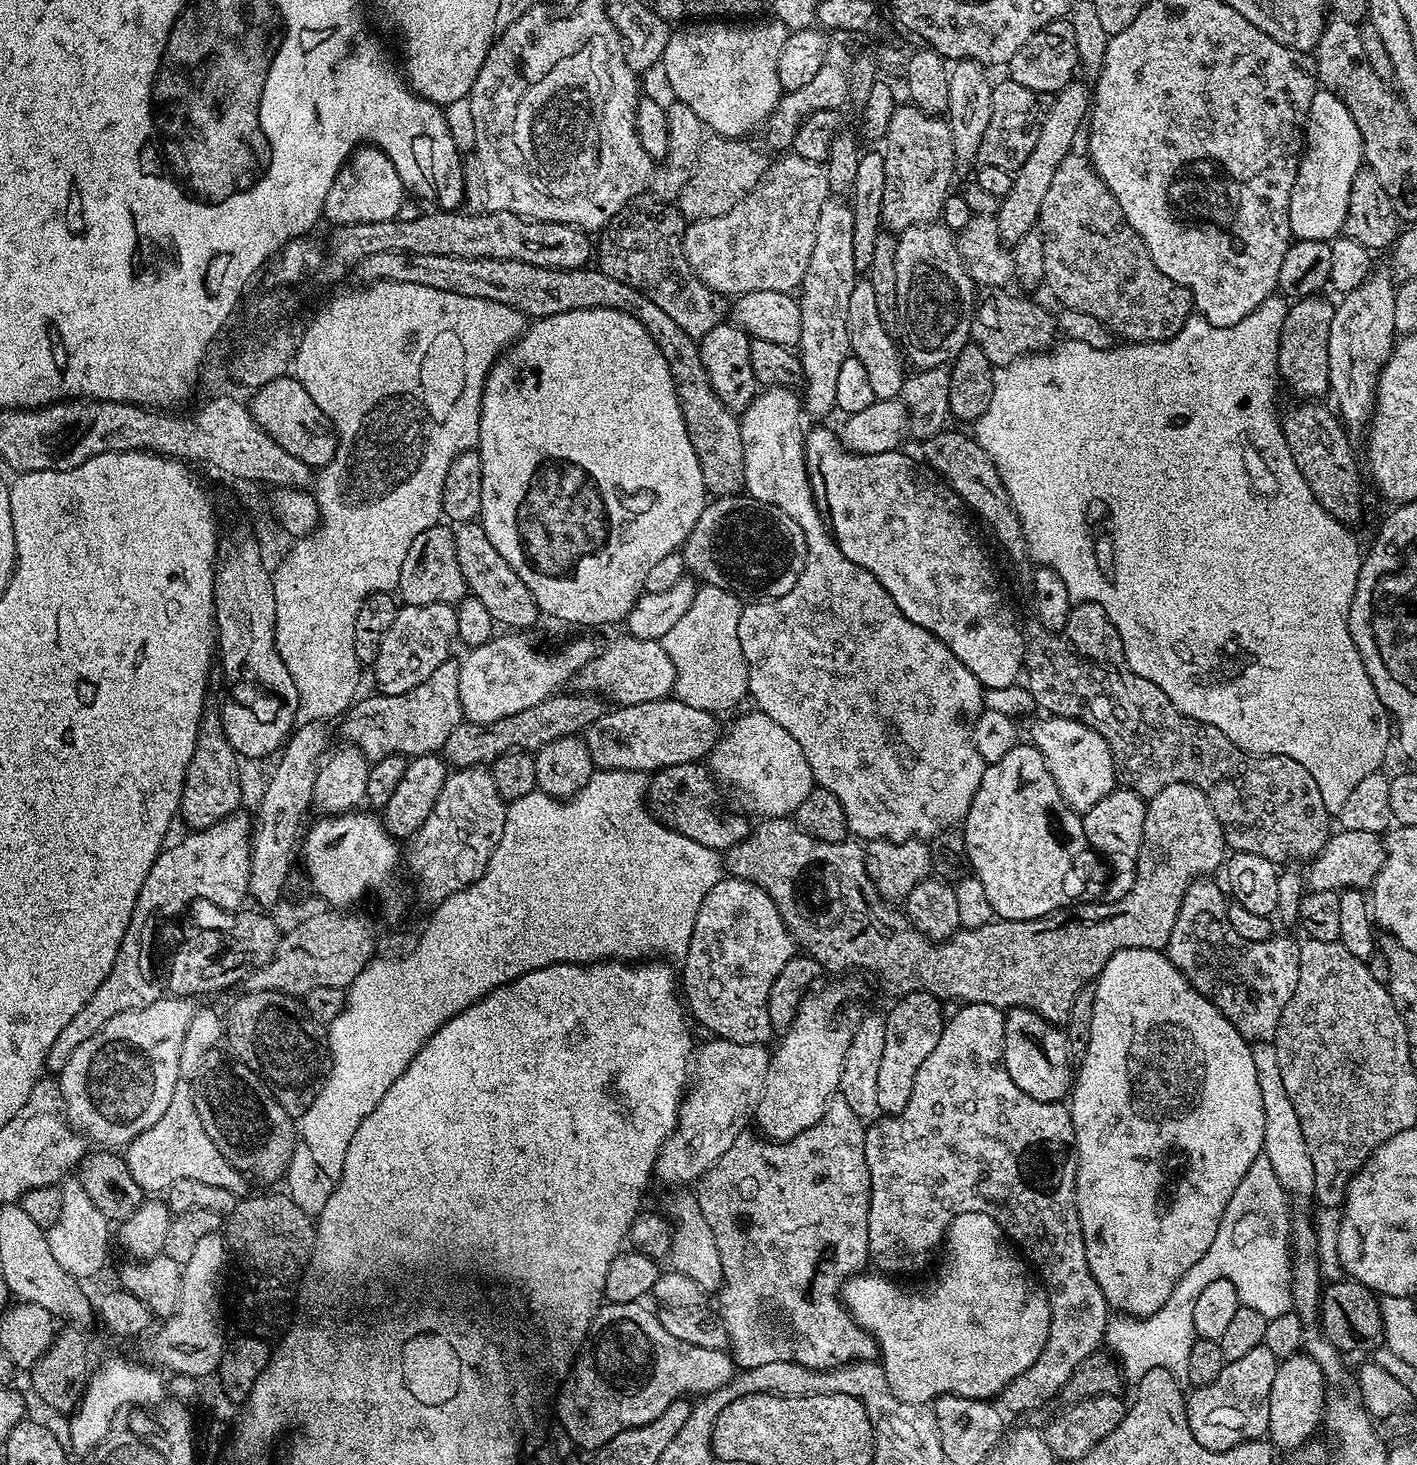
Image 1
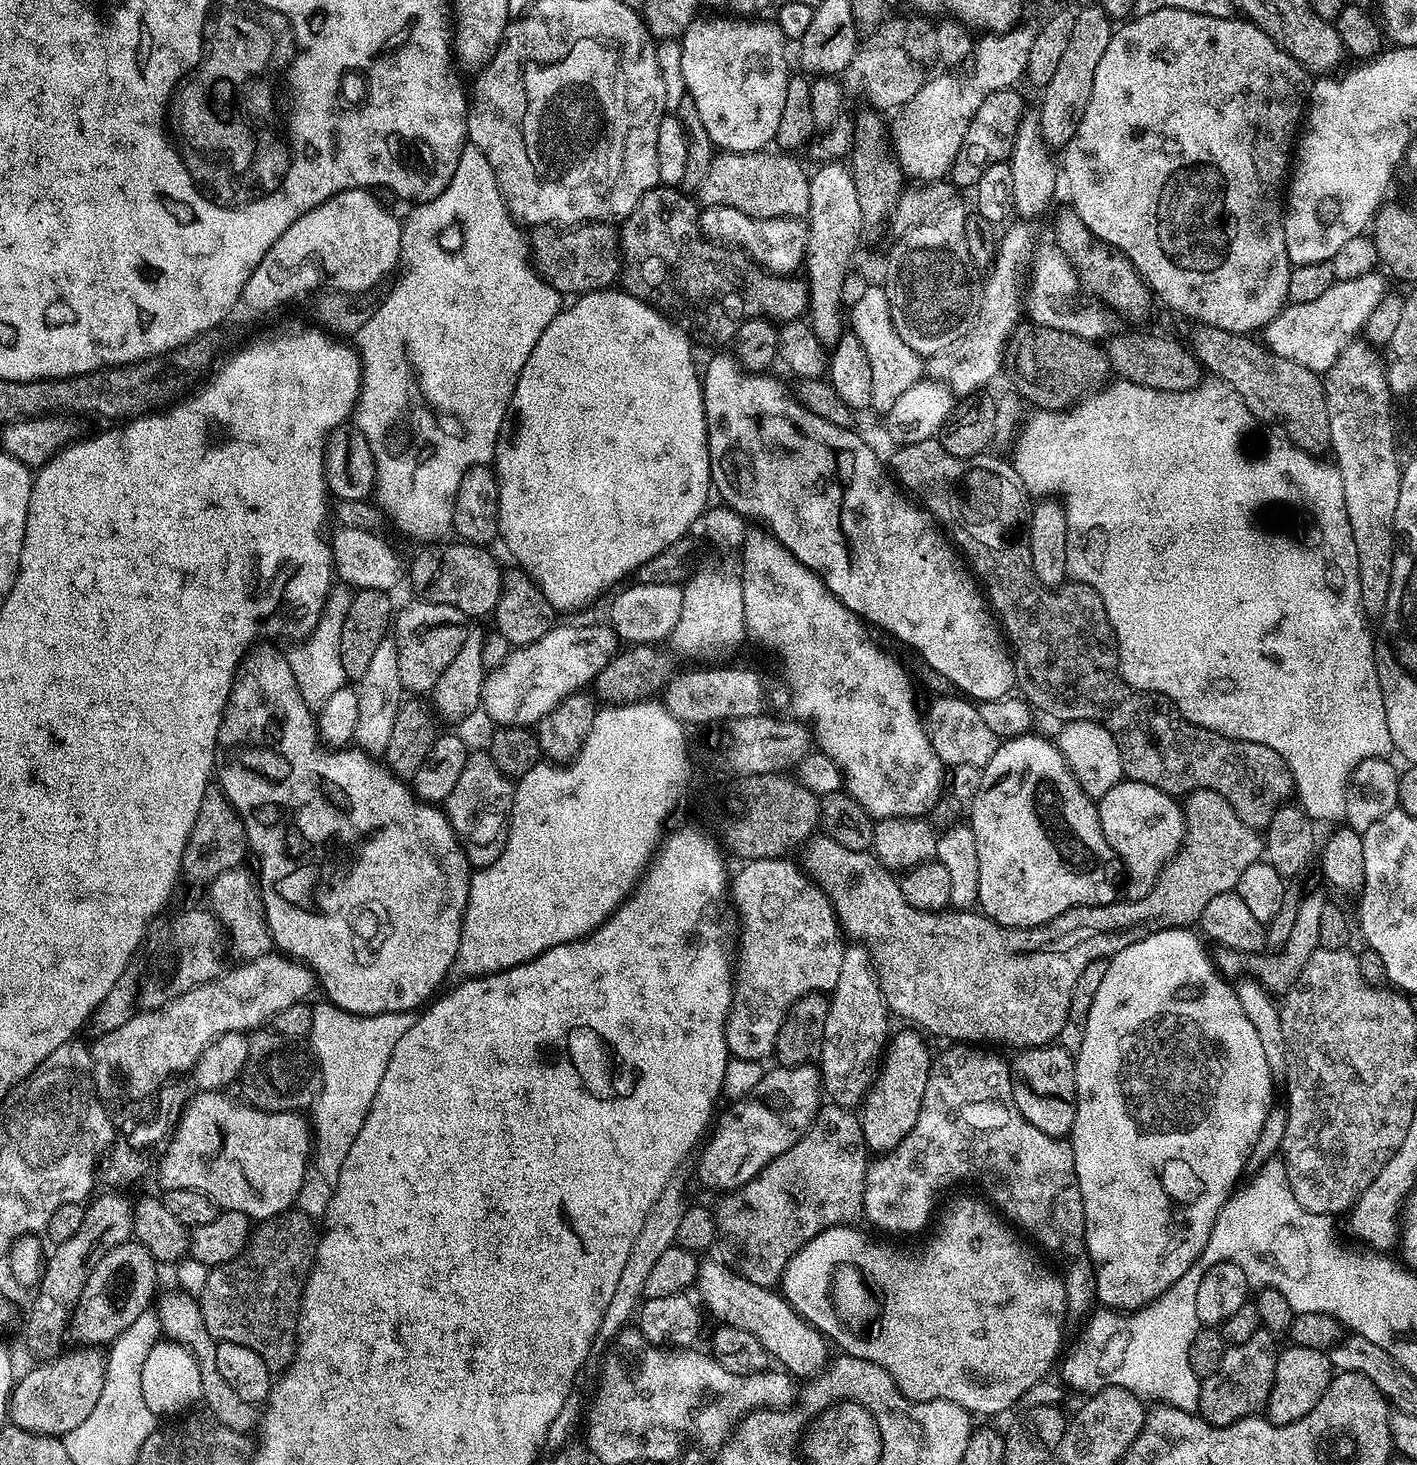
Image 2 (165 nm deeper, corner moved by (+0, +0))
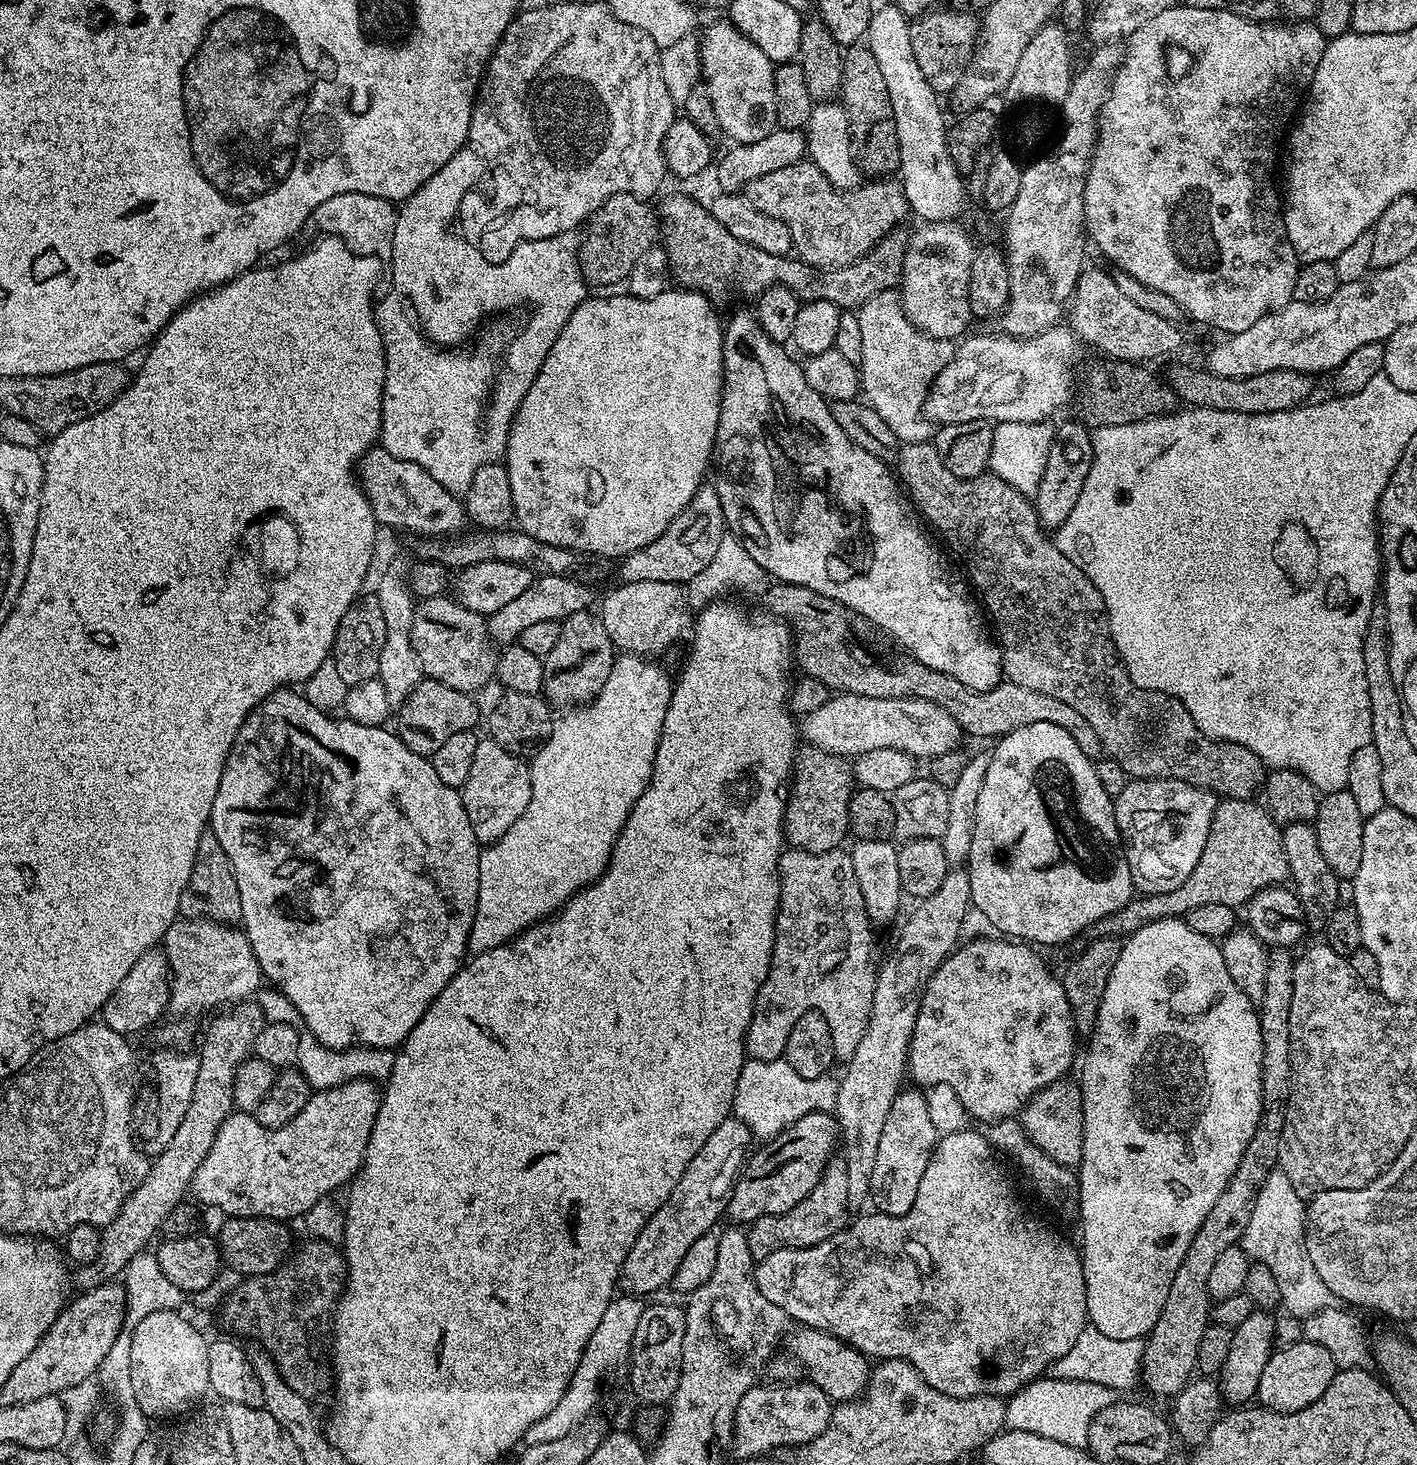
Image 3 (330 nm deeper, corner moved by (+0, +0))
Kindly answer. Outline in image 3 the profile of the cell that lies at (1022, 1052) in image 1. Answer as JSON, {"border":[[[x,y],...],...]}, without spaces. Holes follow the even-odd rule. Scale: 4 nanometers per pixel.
{"border":[[[1075,1079],[1056,1080],[1053,1084],[1038,1090],[1022,1109],[1022,1123],[1028,1139],[1033,1144],[1037,1144],[1043,1152],[1050,1154],[1054,1162],[1067,1168],[1079,1165],[1084,1141],[1084,1115],[1082,1094],[1079,1083]]]}

